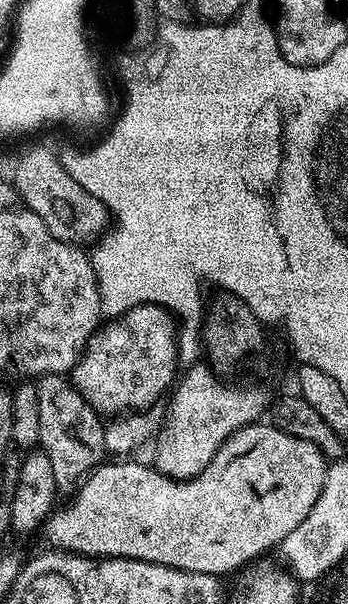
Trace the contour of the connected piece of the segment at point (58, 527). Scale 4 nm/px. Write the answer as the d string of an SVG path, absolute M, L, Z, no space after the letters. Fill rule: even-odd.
M256 423L237 430L223 442L223 445L213 455L212 461L196 477L187 480L174 480L163 476L150 464L138 465L135 461L127 460L131 459L120 460L123 461L120 465L110 465L110 463L100 465L78 486L77 492L74 494L76 497L64 509L59 507L52 512L45 526L47 541L51 544L48 546L59 551L66 551L71 555L82 555L96 559L125 557L129 561L148 561L151 565L164 565L186 573L209 573L212 575L231 573L234 569L249 564L254 557L261 556L266 549L271 549L274 545L275 548L282 546L283 540L295 530L297 523L301 523L301 519L305 519L305 515L309 515L309 511L313 511L313 503L317 503L317 499L325 487L325 475L329 464L327 458L321 455L321 451L317 451L317 447L313 447L313 443L305 443L303 439L297 439L293 435L285 435L270 423ZM131 537L155 538L152 539L151 545L131 545Z

